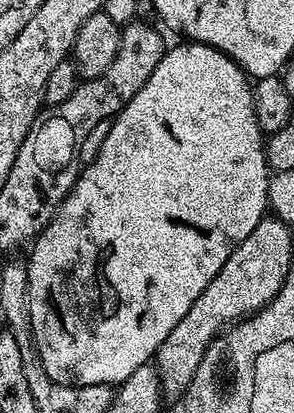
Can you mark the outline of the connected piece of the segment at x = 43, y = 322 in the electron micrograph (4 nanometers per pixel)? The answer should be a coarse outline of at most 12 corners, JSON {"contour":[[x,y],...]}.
{"contour":[[170,47],[27,262],[60,387],[148,365],[268,213],[252,83]]}

